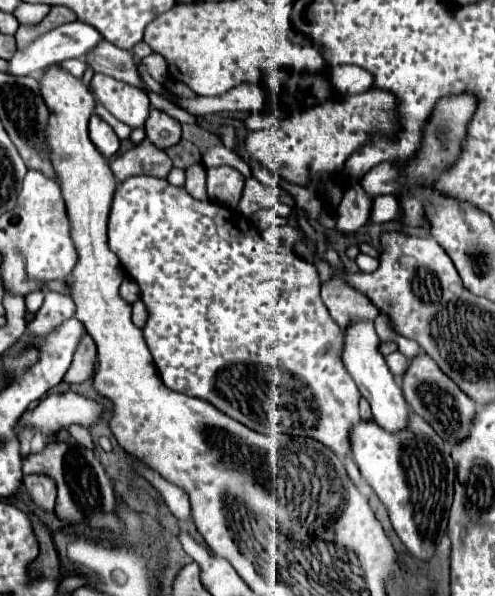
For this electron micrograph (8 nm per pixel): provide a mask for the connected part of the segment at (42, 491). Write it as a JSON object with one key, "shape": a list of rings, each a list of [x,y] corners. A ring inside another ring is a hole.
{"shape":[[[35,474],[35,476],[25,476],[23,486],[29,490],[33,502],[43,508],[43,510],[53,510],[55,498],[57,498],[57,486],[51,476],[45,474]]]}

